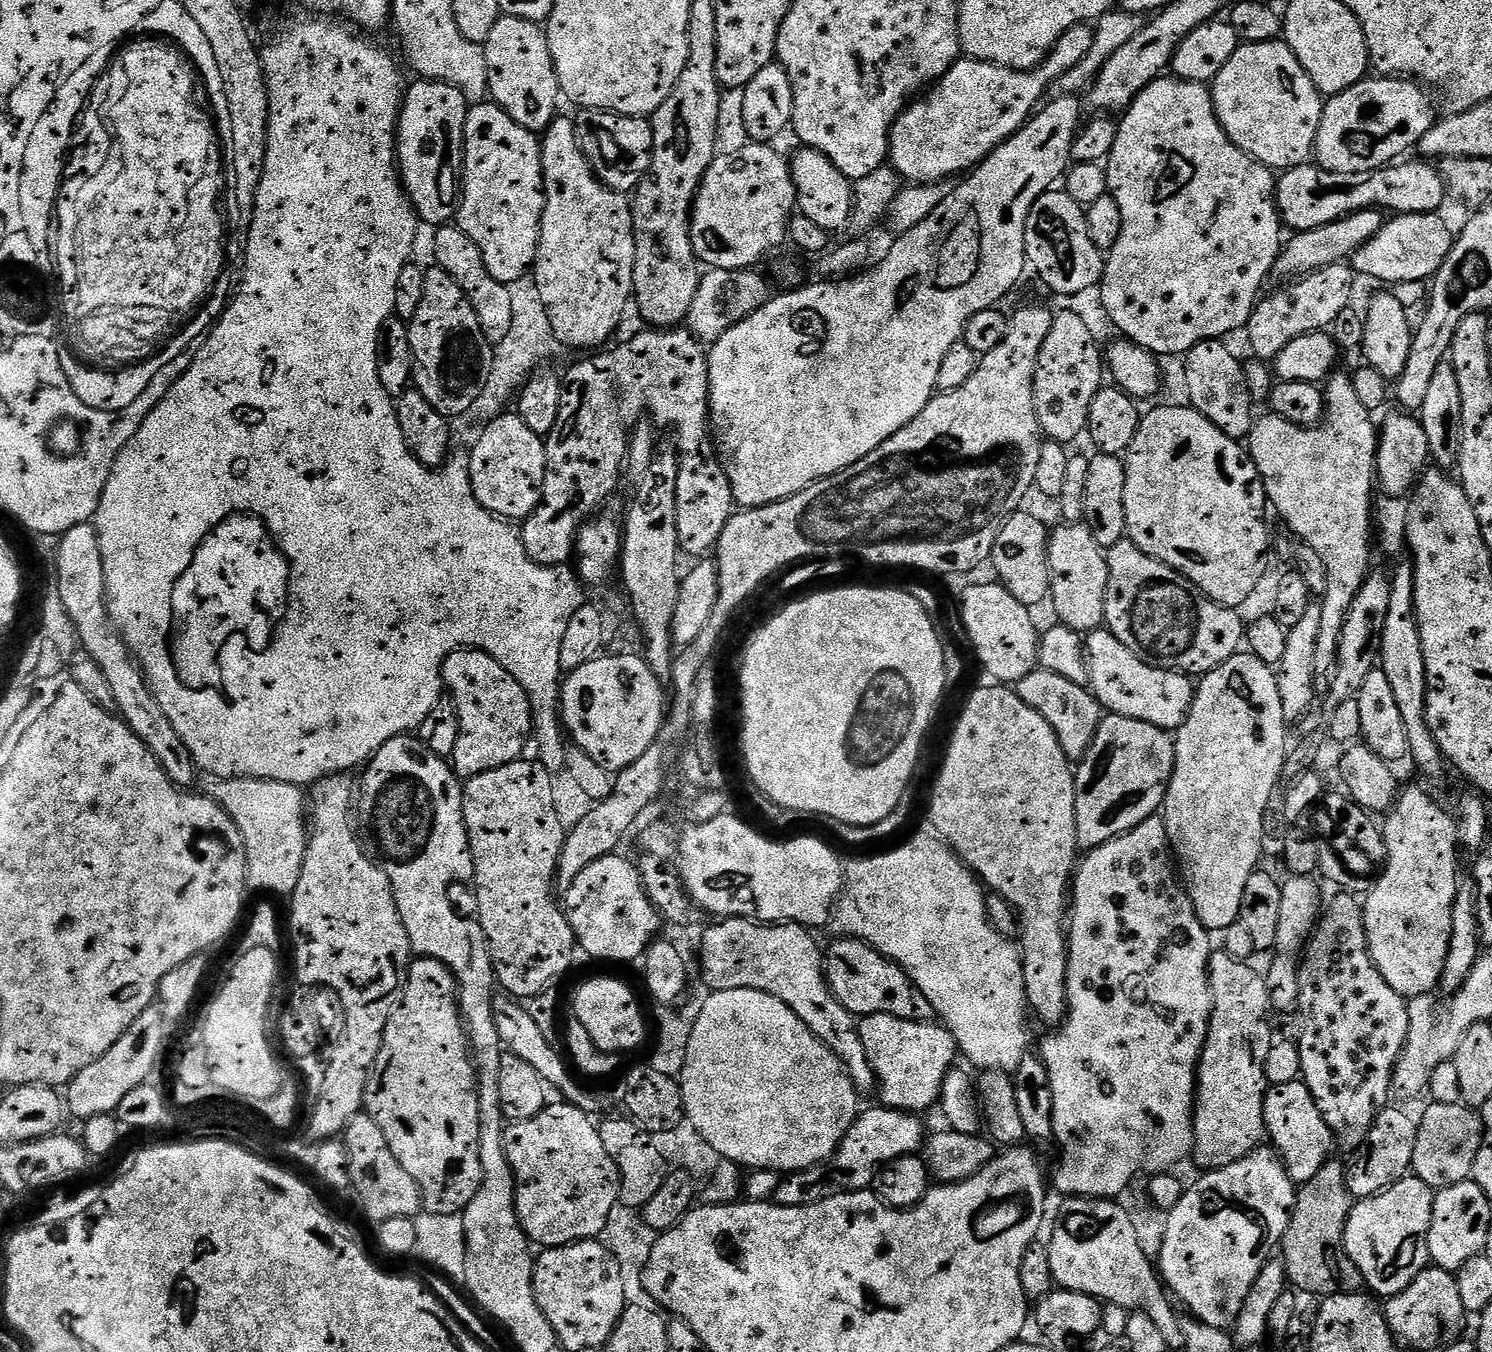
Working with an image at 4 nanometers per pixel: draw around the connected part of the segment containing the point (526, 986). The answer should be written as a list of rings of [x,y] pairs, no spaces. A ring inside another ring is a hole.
[[[521,758],[510,762],[506,766],[498,766],[498,770],[486,770],[486,774],[478,774],[473,780],[469,780],[463,785],[464,821],[466,822],[466,830],[468,831],[468,841],[470,842],[470,850],[472,851],[474,870],[476,871],[474,885],[476,884],[477,913],[475,912],[475,915],[478,917],[482,930],[488,939],[488,949],[492,955],[492,965],[496,971],[497,985],[512,998],[536,997],[544,988],[555,985],[557,983],[555,980],[559,976],[564,976],[571,970],[572,959],[575,958],[576,952],[578,953],[576,935],[570,926],[568,917],[564,915],[557,897],[556,900],[552,897],[556,882],[558,858],[562,854],[562,846],[564,845],[564,837],[566,835],[566,824],[560,821],[560,812],[556,809],[556,788],[552,785],[552,780],[554,780],[553,773],[546,771],[535,759]]]

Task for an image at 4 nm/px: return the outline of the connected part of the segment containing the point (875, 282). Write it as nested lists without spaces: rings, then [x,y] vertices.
[[[1057,96],[1049,99],[1010,139],[998,145],[981,164],[971,169],[970,175],[964,178],[969,180],[961,179],[953,193],[946,197],[929,217],[909,232],[899,233],[895,237],[896,241],[889,246],[884,261],[877,268],[872,266],[857,275],[822,282],[826,284],[805,283],[795,290],[781,291],[781,296],[773,295],[760,309],[754,310],[746,319],[726,330],[715,344],[707,349],[710,427],[720,462],[730,478],[733,501],[741,509],[765,508],[767,504],[790,498],[806,490],[806,486],[817,484],[819,480],[825,480],[854,466],[854,462],[866,458],[870,450],[882,446],[886,438],[890,438],[898,430],[902,430],[902,426],[906,426],[914,418],[918,418],[918,414],[922,414],[922,410],[931,402],[937,391],[938,369],[942,367],[942,358],[946,358],[946,350],[950,350],[950,346],[963,341],[970,317],[987,308],[996,308],[999,300],[1023,278],[1024,268],[1026,270],[1028,212],[1036,200],[1055,185],[1052,183],[1067,173],[1072,164],[1072,147],[1082,124],[1080,104],[1082,108],[1080,96]]]

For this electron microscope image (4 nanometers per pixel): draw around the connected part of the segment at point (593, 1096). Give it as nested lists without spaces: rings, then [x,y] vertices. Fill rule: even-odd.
[[[497,994],[492,1001],[494,1002],[494,1022],[498,1022],[498,1038],[501,1045],[511,1055],[522,1058],[524,1062],[534,1066],[534,1070],[538,1070],[538,1074],[542,1074],[545,1085],[552,1090],[557,1088],[564,1095],[561,1097],[567,1103],[573,1104],[575,1108],[581,1108],[583,1112],[596,1114],[600,1108],[599,1094],[591,1092],[590,1089],[583,1088],[579,1084],[581,1081],[574,1075],[573,1069],[570,1067],[569,1061],[562,1055],[561,1049],[559,1052],[555,1048],[557,1045],[553,1041],[547,1040],[541,1030],[538,1030],[538,1025],[530,1018],[527,1007],[504,994]]]

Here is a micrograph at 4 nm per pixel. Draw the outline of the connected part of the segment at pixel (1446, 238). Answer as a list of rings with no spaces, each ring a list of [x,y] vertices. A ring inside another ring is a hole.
[[[1435,212],[1397,213],[1385,221],[1382,230],[1370,242],[1355,252],[1350,261],[1352,270],[1361,277],[1386,282],[1388,286],[1423,283],[1431,279],[1455,244],[1454,232],[1442,217],[1441,213]]]

